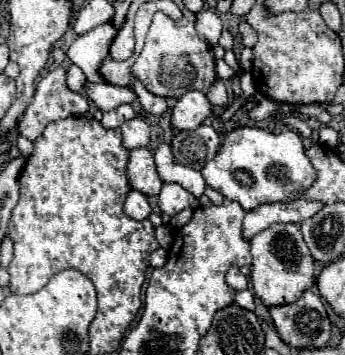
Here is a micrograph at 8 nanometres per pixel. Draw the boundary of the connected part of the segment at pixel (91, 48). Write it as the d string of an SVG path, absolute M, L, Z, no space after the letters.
M108 21L108 23L94 27L92 31L80 35L72 43L72 47L66 51L70 61L84 71L84 75L88 77L90 83L104 81L100 75L100 63L108 57L108 49L110 49L114 35L116 35L116 27Z

